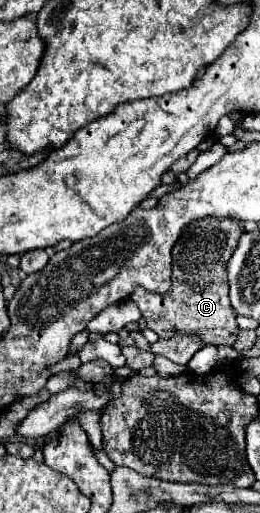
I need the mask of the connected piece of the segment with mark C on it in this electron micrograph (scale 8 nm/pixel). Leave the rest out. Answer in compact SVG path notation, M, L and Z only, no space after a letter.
M202 218L202 222L194 222L190 230L182 232L182 238L174 246L172 252L172 286L166 294L150 294L142 288L138 288L132 296L136 306L140 308L142 316L148 322L148 328L154 330L160 338L172 338L172 336L196 336L206 344L212 346L232 346L238 336L238 324L236 324L236 312L228 298L228 278L226 278L226 264L234 252L234 246L244 232L244 226L240 222L230 222L226 218L224 222L218 222L216 218Z

